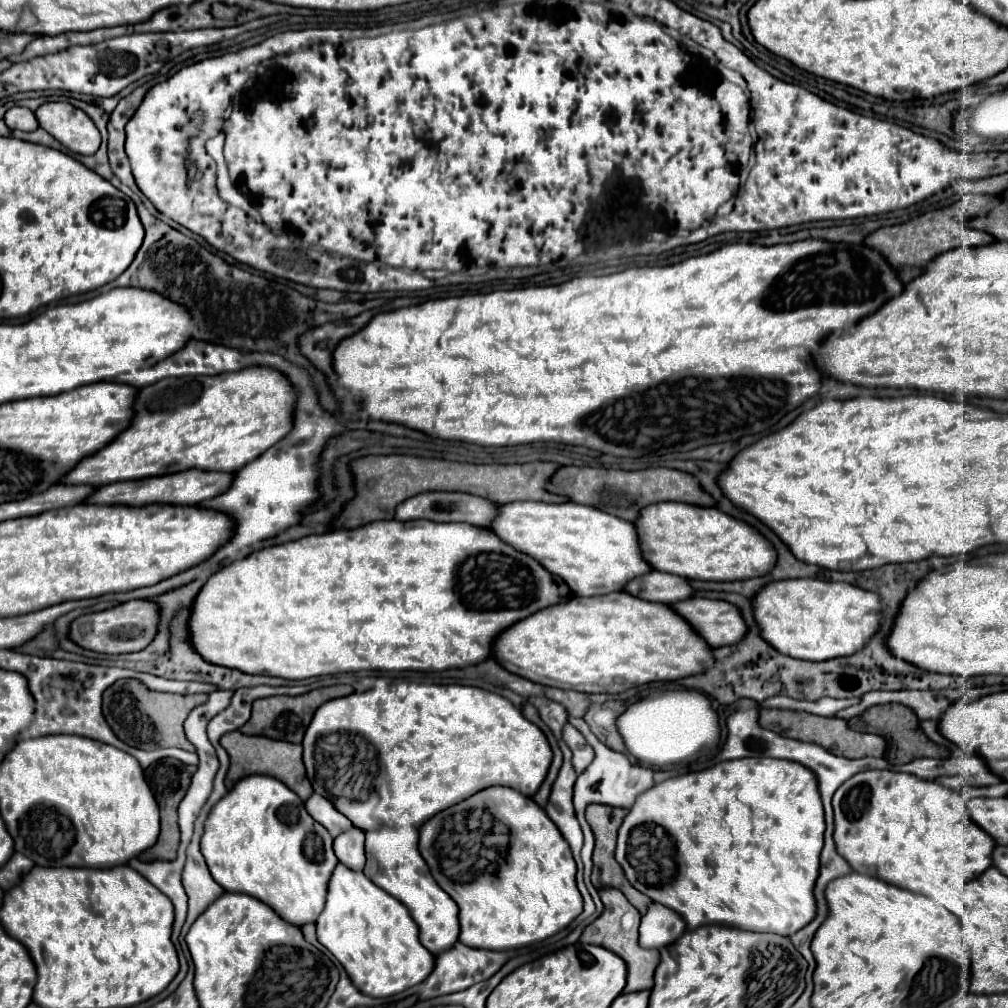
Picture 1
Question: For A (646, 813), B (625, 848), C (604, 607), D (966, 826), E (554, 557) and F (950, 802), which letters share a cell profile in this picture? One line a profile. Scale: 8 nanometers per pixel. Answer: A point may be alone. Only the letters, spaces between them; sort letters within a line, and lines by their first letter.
A B
C
D F
E

